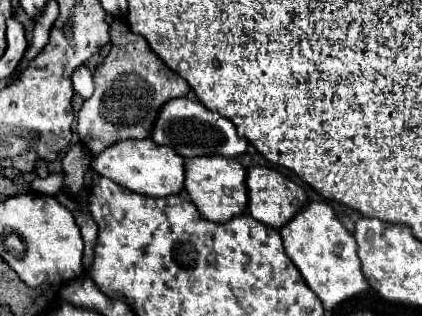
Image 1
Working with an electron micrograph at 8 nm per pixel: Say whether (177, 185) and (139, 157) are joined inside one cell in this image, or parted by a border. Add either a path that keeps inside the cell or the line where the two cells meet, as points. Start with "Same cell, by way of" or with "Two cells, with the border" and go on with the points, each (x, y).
Same cell, by way of (152, 163)

